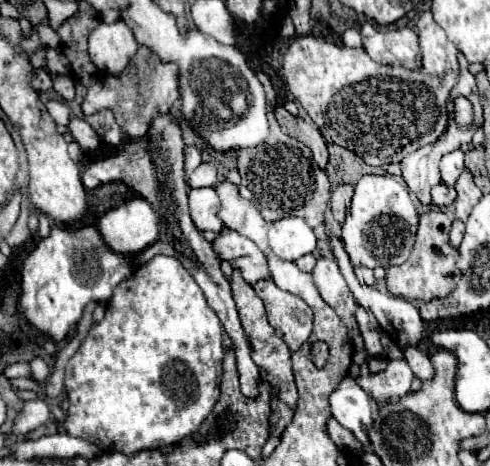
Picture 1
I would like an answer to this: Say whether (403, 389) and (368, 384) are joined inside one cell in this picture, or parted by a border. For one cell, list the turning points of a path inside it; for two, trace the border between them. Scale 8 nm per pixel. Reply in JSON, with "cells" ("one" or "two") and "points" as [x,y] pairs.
{"cells":"one","points":[[386,391]]}

